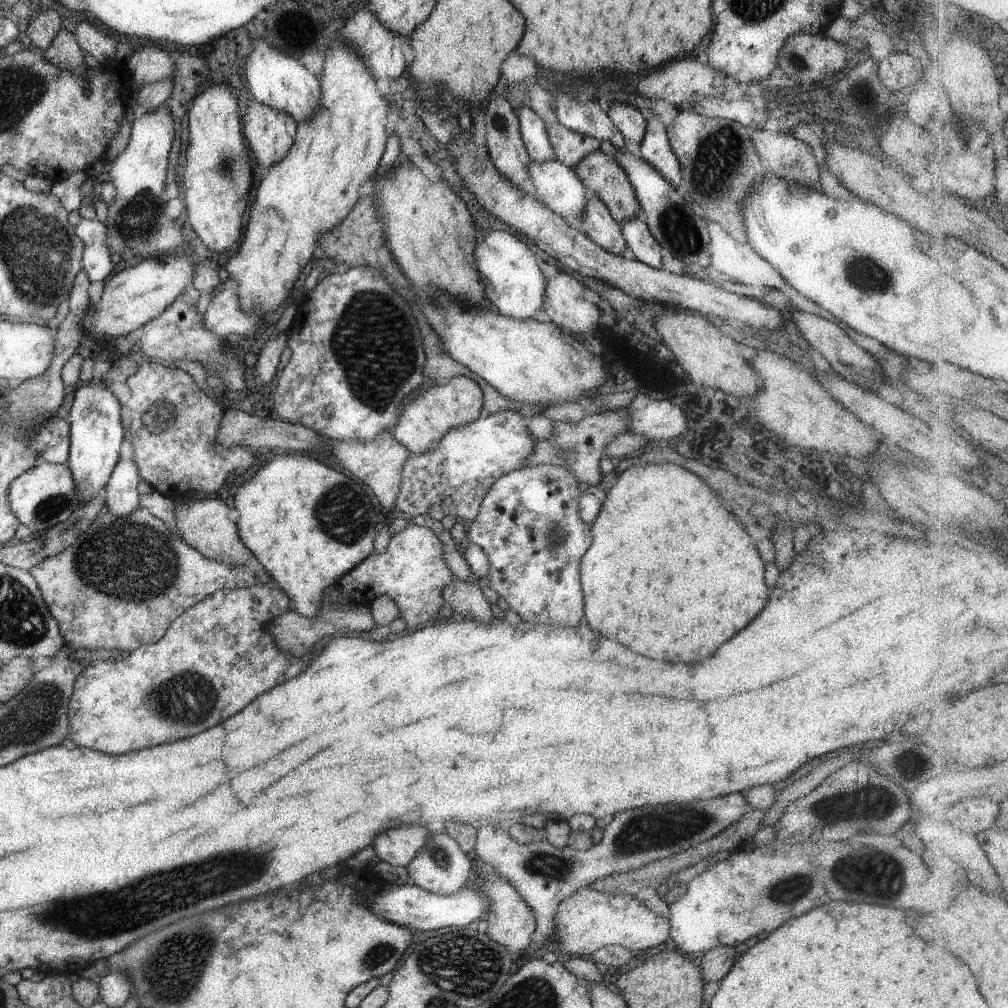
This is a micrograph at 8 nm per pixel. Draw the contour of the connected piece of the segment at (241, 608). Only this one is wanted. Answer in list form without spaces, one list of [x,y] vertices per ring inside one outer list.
[[[271,579],[268,584],[249,588],[221,588],[181,612],[157,642],[143,644],[120,660],[91,662],[73,682],[67,704],[67,743],[105,754],[125,754],[193,736],[239,712],[261,692],[305,670],[299,657],[277,650],[273,638],[262,628],[288,610],[291,606],[287,594]]]

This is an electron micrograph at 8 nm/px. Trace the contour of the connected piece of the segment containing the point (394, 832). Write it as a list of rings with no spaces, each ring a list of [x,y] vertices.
[[[413,824],[387,828],[373,838],[373,850],[379,861],[406,867],[417,850],[427,842],[429,834],[429,830]]]

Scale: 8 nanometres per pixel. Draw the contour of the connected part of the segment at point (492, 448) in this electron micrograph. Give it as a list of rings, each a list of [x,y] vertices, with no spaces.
[[[499,410],[499,412],[489,414],[487,418],[479,417],[477,420],[471,420],[465,426],[449,428],[441,436],[441,440],[435,448],[431,448],[423,454],[409,453],[405,462],[401,464],[401,484],[399,484],[395,502],[393,502],[395,512],[409,518],[428,515],[429,518],[440,521],[446,514],[449,514],[452,517],[457,516],[457,518],[472,521],[477,516],[479,504],[485,498],[485,494],[489,492],[491,484],[512,470],[523,467],[523,460],[531,454],[535,441],[525,428],[523,416],[510,410]]]

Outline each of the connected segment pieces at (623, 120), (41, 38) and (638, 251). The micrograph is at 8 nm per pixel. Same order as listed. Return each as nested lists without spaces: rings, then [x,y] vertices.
[[[611,101],[608,104],[607,116],[623,138],[636,144],[641,142],[645,132],[645,113],[627,106],[622,101]]]
[[[49,8],[44,9],[37,10],[31,16],[26,24],[25,33],[37,48],[45,49],[62,27],[57,12]]]
[[[641,216],[622,222],[621,232],[626,245],[639,262],[656,269],[661,268],[661,246],[651,236]]]

